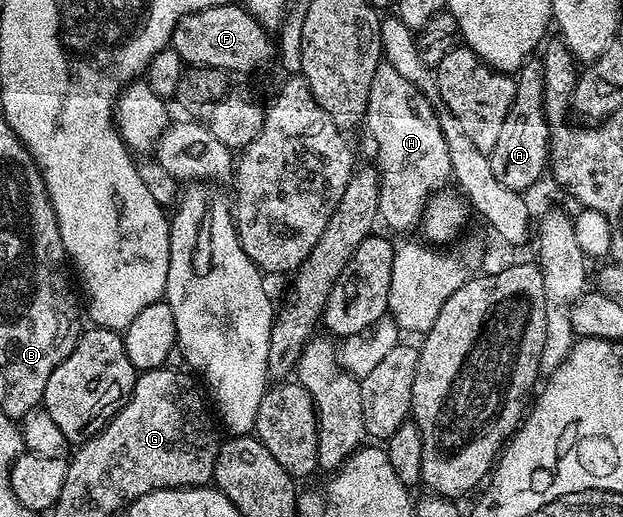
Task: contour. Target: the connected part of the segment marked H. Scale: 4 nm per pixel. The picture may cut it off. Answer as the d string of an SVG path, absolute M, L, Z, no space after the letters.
M382 62L373 73L373 85L369 89L369 105L365 116L365 128L375 142L374 162L379 168L379 219L387 222L395 231L411 231L423 221L423 211L431 196L442 192L452 178L449 161L449 145L439 124L440 112L423 96L424 92L411 83L389 62Z

